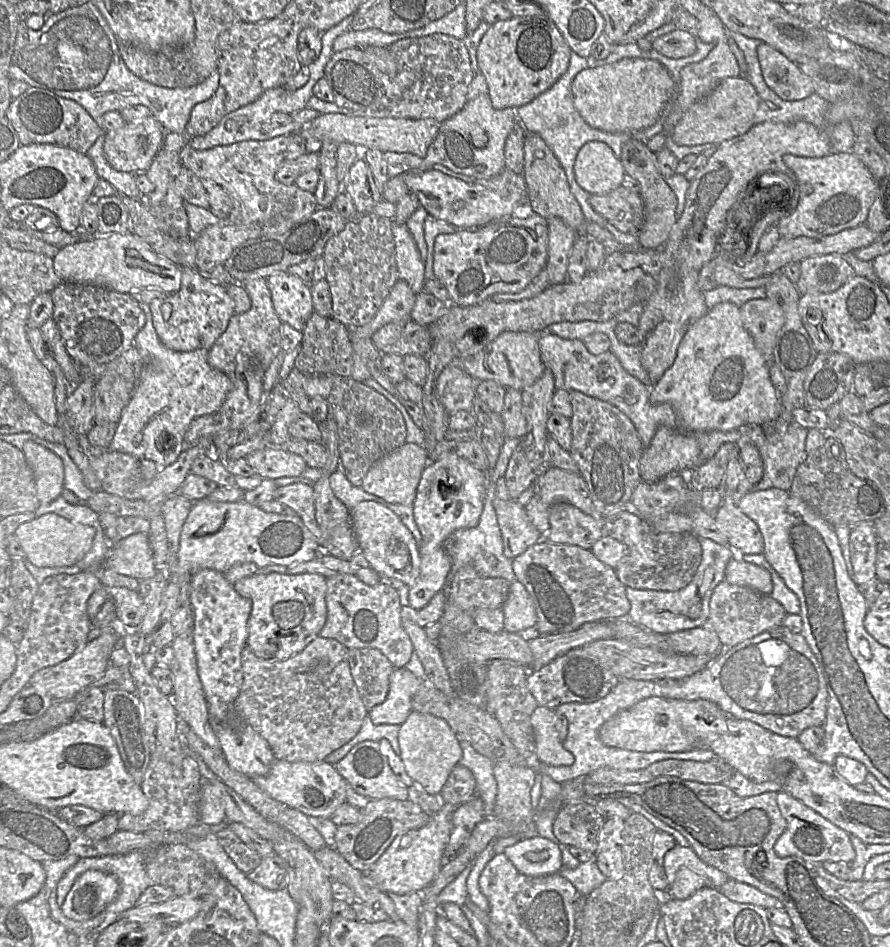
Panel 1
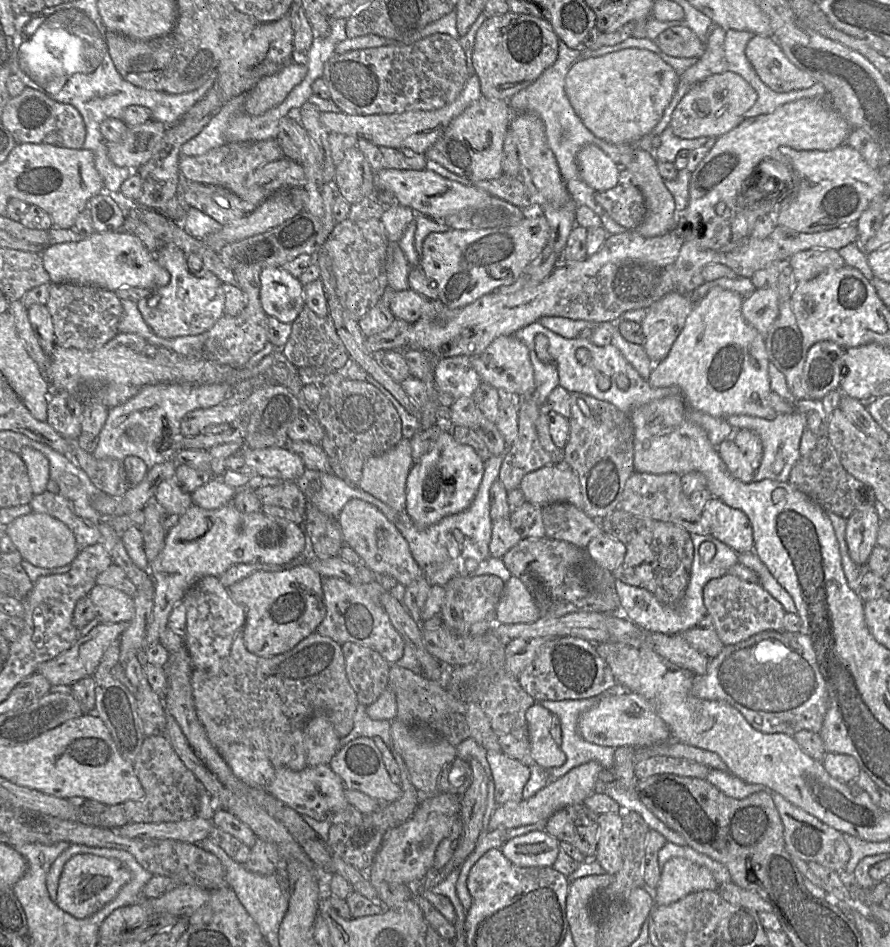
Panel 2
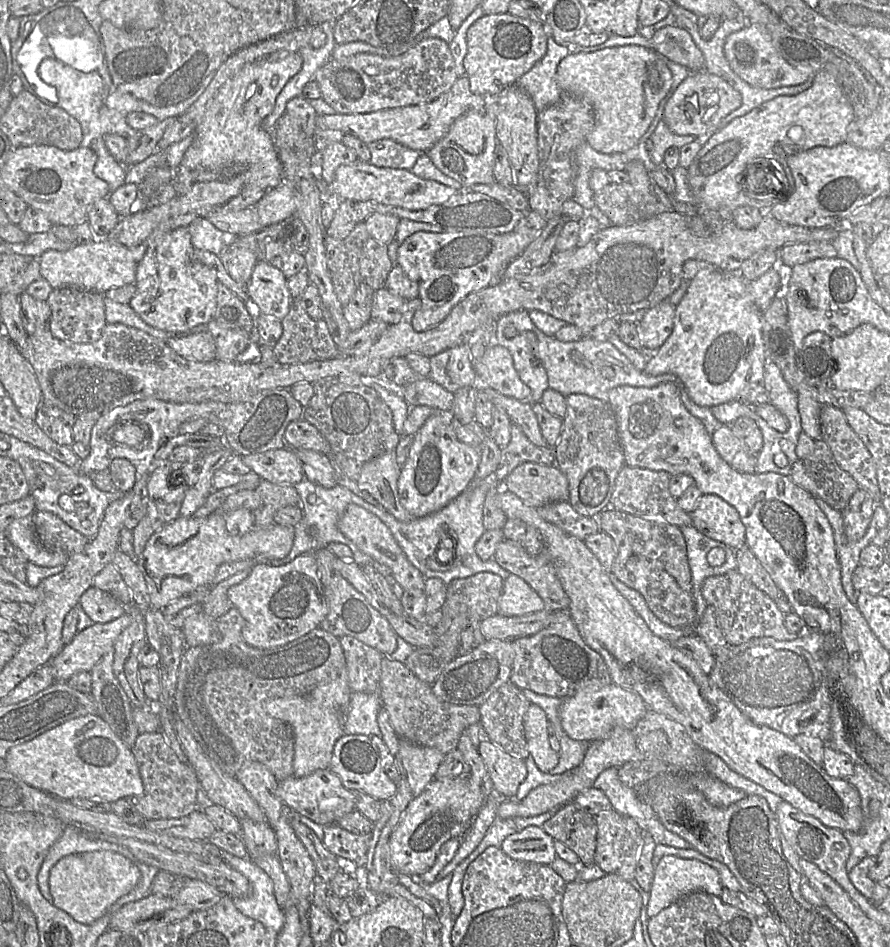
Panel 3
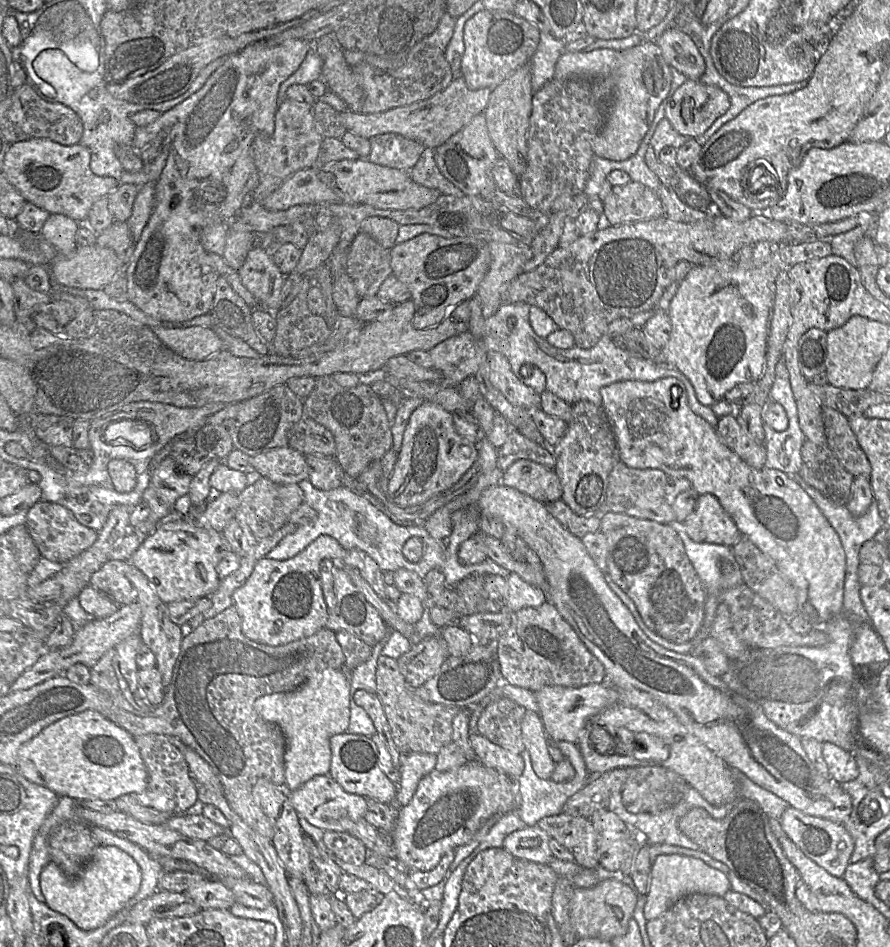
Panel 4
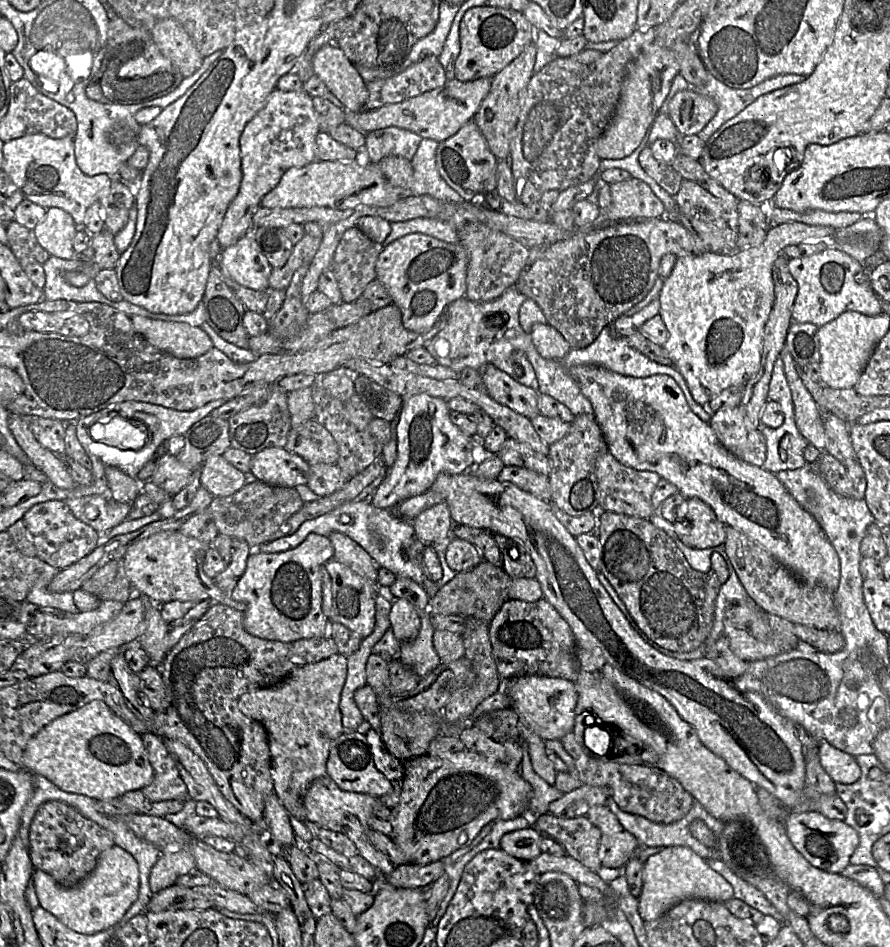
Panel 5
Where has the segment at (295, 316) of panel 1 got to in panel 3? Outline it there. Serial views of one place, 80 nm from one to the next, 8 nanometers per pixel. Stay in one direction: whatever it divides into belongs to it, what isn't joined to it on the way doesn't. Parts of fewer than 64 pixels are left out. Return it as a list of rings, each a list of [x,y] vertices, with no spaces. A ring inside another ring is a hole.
[[[257,261],[249,283],[246,285],[249,299],[258,306],[260,314],[282,320],[289,312],[293,298],[287,287],[287,278],[276,267],[265,261]]]

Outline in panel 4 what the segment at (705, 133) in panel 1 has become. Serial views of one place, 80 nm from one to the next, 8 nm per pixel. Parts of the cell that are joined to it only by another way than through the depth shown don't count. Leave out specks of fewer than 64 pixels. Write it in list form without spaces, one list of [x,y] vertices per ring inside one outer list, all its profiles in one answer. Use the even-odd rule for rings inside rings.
[[[687,79],[667,103],[665,117],[678,133],[696,138],[729,107],[729,96],[722,89]]]

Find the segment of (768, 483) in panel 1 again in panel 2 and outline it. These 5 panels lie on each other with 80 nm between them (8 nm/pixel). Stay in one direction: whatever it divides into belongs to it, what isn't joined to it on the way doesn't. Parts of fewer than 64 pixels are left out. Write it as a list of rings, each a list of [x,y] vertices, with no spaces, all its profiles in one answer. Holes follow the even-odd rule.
[[[793,412],[790,414],[778,414],[773,420],[764,418],[733,415],[725,419],[734,429],[748,429],[755,432],[761,439],[763,447],[763,457],[759,468],[756,470],[752,482],[759,482],[764,479],[776,480],[779,482],[788,482],[790,473],[794,465],[801,458],[799,447],[800,440],[806,426],[806,412]],[[784,457],[785,465],[781,472],[775,474],[773,465],[777,458]]]

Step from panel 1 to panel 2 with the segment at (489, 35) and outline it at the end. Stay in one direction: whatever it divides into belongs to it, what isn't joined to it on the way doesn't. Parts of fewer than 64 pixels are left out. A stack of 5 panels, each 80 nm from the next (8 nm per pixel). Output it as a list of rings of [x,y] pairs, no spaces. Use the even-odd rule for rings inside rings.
[[[507,12],[487,18],[476,32],[472,54],[482,97],[508,101],[556,61],[559,43],[560,39],[546,17]]]

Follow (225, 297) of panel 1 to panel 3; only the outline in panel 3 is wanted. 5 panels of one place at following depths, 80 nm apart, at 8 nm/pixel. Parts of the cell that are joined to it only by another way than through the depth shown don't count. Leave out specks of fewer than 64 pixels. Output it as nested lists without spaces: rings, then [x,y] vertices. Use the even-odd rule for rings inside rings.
[[[188,227],[165,234],[159,244],[147,247],[136,268],[136,293],[130,301],[134,311],[150,326],[173,333],[185,332],[213,320],[217,306],[217,276],[194,258]]]

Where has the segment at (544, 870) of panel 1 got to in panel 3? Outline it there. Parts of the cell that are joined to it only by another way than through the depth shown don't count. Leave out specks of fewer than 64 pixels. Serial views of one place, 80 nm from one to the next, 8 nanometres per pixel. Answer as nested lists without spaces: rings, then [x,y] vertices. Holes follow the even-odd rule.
[[[528,826],[506,837],[501,849],[512,859],[542,865],[551,865],[557,857],[554,839],[538,826]]]

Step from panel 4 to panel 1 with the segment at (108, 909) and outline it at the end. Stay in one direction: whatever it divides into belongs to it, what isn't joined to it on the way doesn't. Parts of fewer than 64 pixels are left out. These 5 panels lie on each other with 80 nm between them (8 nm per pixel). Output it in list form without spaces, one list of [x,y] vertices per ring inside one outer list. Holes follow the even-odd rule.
[[[88,870],[76,879],[60,908],[69,919],[88,920],[111,903],[118,891],[116,877],[99,870]]]

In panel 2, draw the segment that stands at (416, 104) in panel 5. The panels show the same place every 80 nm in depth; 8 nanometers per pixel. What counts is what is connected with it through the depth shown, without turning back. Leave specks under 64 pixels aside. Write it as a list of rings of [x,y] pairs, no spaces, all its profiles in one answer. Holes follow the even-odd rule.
[[[470,75],[459,96],[452,103],[436,110],[411,110],[396,114],[348,115],[343,112],[320,114],[320,121],[329,132],[364,139],[377,147],[408,148],[418,154],[425,152],[440,138],[450,122],[482,97],[477,75]]]

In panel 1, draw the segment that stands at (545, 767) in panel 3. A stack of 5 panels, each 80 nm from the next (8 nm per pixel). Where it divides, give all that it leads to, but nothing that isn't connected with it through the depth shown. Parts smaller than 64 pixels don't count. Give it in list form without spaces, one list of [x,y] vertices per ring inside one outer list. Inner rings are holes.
[[[538,705],[531,714],[531,725],[535,737],[535,759],[553,766],[571,765],[573,755],[564,749],[555,729],[556,712]]]

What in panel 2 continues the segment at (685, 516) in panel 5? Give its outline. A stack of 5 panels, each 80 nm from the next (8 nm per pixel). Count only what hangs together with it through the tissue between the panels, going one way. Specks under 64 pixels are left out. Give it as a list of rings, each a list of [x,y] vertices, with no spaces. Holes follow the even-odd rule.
[[[712,497],[705,504],[701,512],[703,526],[708,528],[708,533],[715,539],[731,547],[738,554],[754,552],[753,529],[749,518],[739,509],[734,509],[722,500]]]

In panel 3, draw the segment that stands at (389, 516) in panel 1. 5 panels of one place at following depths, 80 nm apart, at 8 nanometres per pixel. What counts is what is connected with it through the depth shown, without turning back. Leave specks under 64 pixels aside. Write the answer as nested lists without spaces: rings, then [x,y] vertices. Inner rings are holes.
[[[350,504],[340,517],[338,527],[362,553],[370,557],[374,562],[388,567],[396,582],[404,590],[409,588],[425,590],[425,578],[421,572],[408,560],[390,529],[373,513],[359,505]]]

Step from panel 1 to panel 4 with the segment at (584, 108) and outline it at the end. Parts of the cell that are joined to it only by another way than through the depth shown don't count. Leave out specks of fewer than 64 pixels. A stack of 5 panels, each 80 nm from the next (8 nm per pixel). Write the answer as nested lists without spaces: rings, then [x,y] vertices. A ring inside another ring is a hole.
[[[645,41],[624,50],[565,51],[556,63],[554,79],[592,78],[609,78],[613,85],[613,97],[607,107],[604,125],[593,141],[593,152],[595,156],[608,160],[626,160],[638,150],[660,104],[670,91],[671,66],[656,41]]]

